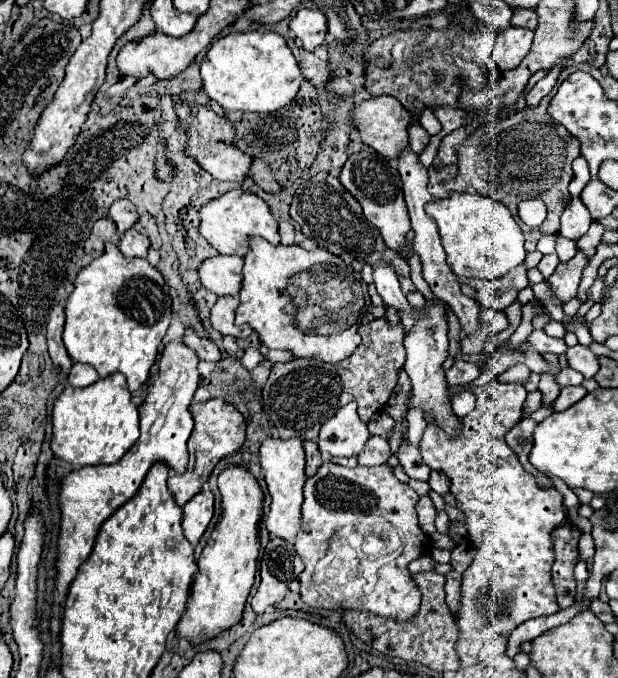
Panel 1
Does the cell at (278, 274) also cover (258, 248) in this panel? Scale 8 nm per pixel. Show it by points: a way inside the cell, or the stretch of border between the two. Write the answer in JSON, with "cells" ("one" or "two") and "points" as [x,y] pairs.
{"cells":"one","points":[[268,261]]}

